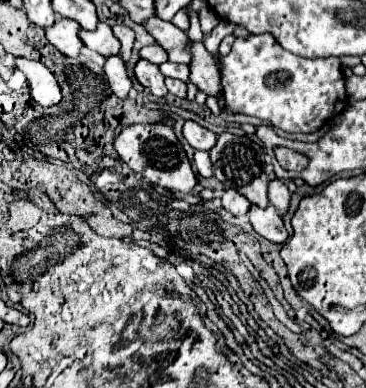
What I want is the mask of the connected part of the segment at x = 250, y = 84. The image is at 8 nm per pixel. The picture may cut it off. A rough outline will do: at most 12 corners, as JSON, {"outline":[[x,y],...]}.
{"outline":[[270,35],[220,57],[228,107],[314,133],[348,105],[338,57]]}

